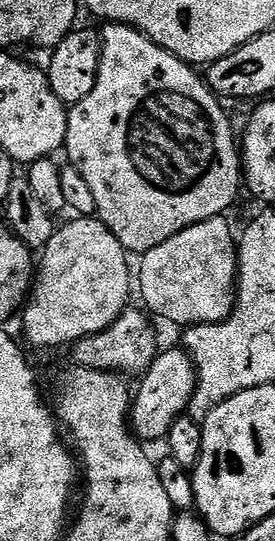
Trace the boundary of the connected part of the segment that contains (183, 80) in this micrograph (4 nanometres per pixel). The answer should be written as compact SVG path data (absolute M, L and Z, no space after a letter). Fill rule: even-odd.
M115 23L105 24L99 30L100 42L102 43L102 59L98 67L98 83L94 83L94 91L82 99L82 103L71 106L68 115L68 139L66 142L67 160L90 183L90 192L94 194L96 204L96 217L103 221L105 227L118 239L118 243L124 250L132 255L142 255L158 243L166 243L174 235L178 235L186 227L194 223L202 223L211 217L225 216L228 208L236 201L240 189L242 193L242 153L238 148L238 137L232 134L232 125L224 114L221 98L217 97L209 88L207 80L200 77L193 66L187 65L182 59L178 59L170 51L158 47L144 33L132 29L128 25Z

